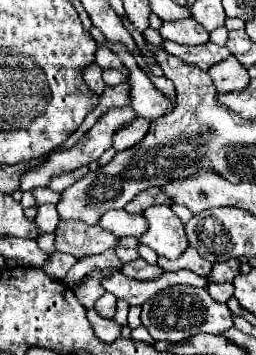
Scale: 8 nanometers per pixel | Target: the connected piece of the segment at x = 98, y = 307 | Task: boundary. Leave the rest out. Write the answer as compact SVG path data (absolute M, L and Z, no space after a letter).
M106 292L102 298L96 300L94 310L96 310L102 318L112 318L112 314L114 314L114 310L116 310L116 298Z

